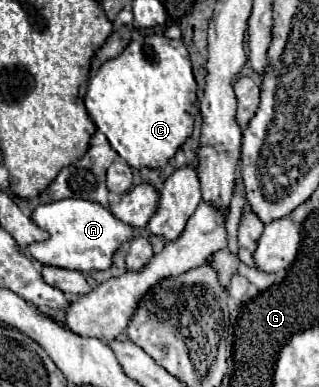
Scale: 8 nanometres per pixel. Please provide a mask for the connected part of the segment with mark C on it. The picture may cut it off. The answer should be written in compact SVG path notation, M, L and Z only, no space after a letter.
M149 35L141 41L133 39L119 57L101 65L89 79L85 107L97 129L133 169L163 169L193 133L195 91L197 83L183 41Z

